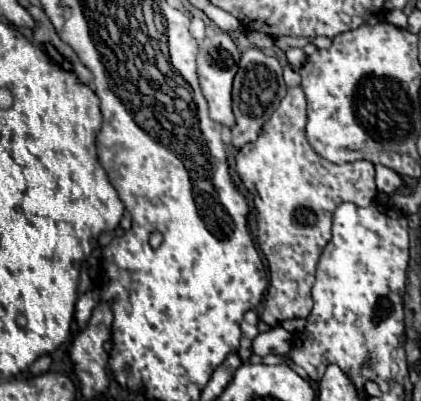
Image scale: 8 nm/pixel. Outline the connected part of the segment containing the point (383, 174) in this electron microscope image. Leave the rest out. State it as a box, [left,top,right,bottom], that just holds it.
[376,164,402,194]

